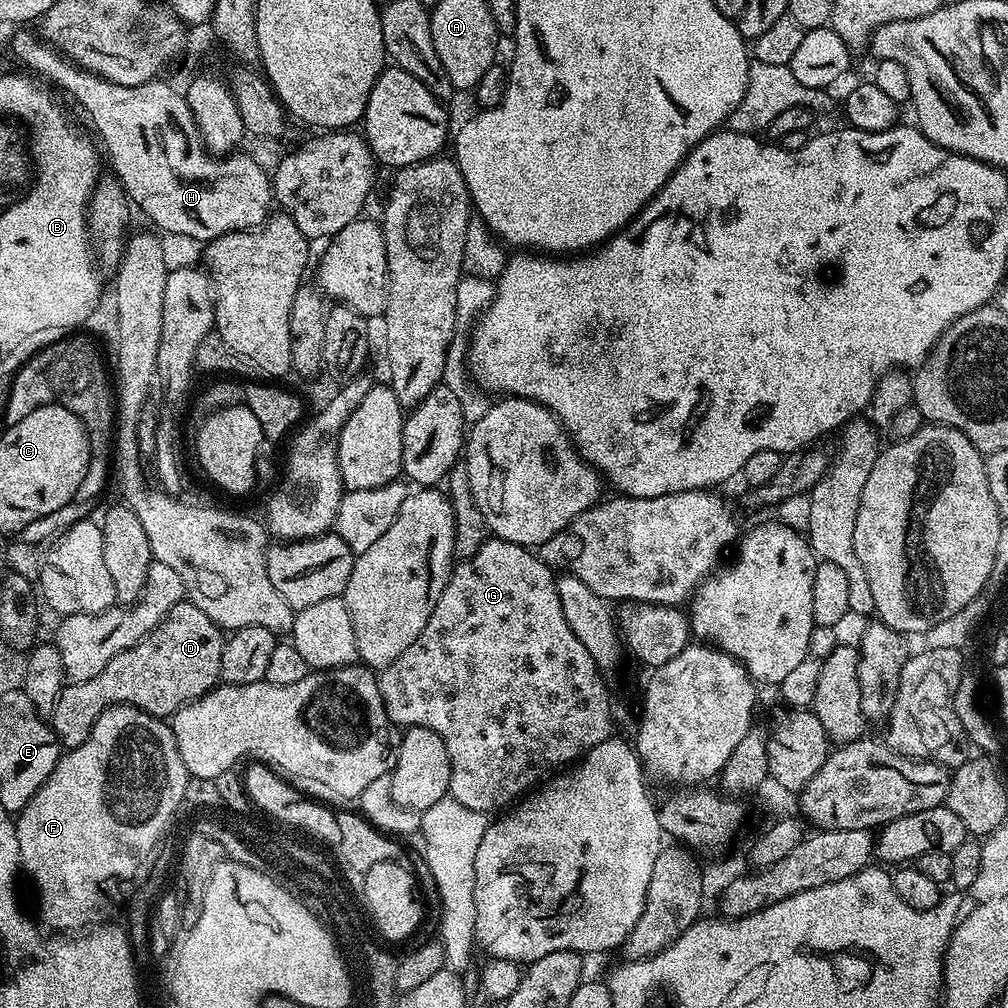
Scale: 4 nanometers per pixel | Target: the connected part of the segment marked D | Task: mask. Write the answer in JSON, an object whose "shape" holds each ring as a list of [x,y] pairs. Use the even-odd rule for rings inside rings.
{"shape":[[[191,602],[175,604],[162,622],[134,646],[114,654],[102,671],[86,682],[65,683],[50,713],[50,723],[65,749],[86,742],[88,731],[108,708],[129,704],[152,716],[171,718],[184,704],[205,696],[221,683],[225,633]]]}

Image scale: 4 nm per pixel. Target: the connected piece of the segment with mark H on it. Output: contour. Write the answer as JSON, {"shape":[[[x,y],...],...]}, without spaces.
{"shape":[[[28,30],[17,31],[20,33],[12,40],[13,54],[29,73],[45,76],[40,78],[57,84],[80,103],[92,123],[91,131],[98,140],[100,135],[102,148],[104,143],[107,163],[112,163],[111,175],[124,187],[129,201],[135,207],[137,204],[161,233],[207,242],[231,232],[258,228],[268,219],[268,207],[274,204],[269,173],[264,173],[263,166],[244,150],[223,158],[209,152],[179,87],[171,88],[164,78],[129,88],[103,80],[67,60],[35,31],[24,31]]]}

